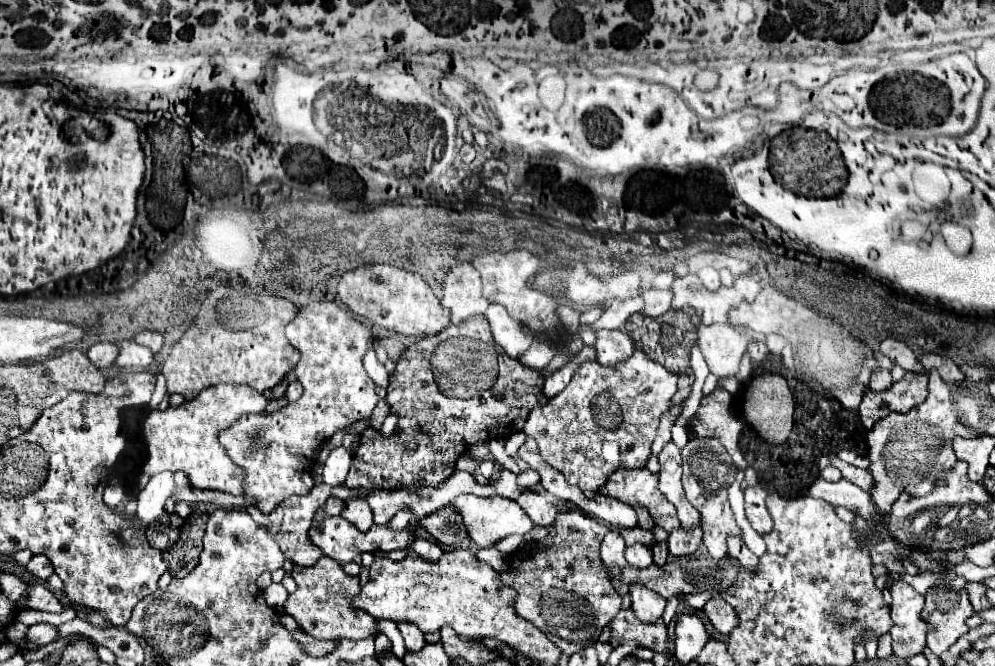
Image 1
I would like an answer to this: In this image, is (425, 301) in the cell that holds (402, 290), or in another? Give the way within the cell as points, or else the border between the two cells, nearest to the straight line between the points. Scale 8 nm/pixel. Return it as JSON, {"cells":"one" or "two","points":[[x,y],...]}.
{"cells":"one","points":[[411,302]]}

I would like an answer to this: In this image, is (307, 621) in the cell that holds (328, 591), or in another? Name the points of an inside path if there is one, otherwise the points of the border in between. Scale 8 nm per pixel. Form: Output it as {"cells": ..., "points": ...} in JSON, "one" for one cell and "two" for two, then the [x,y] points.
{"cells":"one","points":[[325,614]]}

